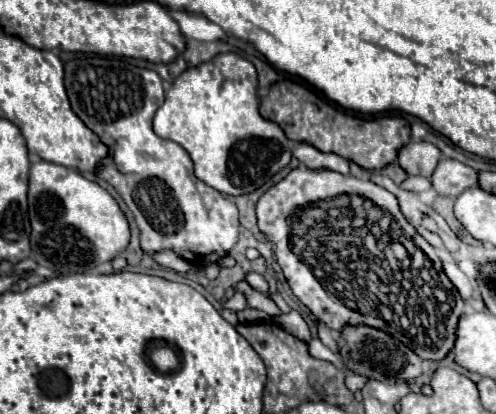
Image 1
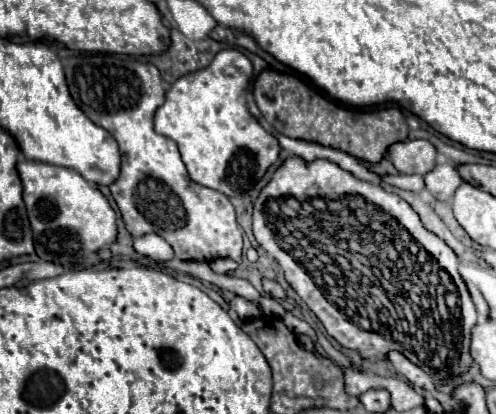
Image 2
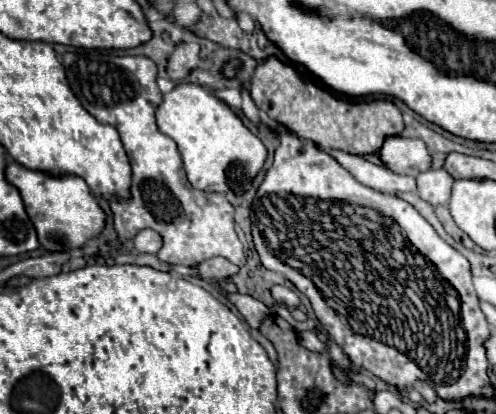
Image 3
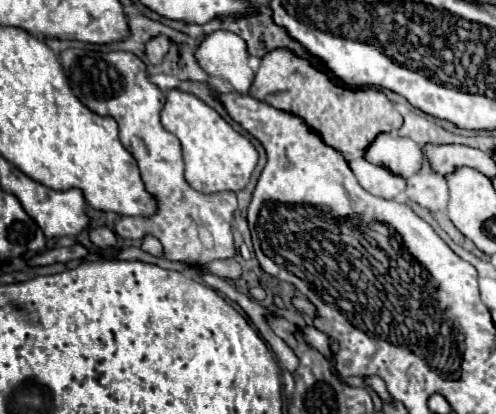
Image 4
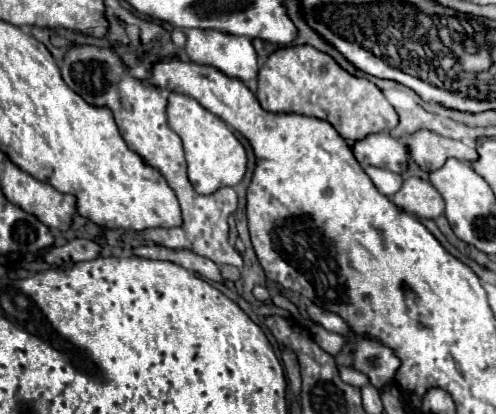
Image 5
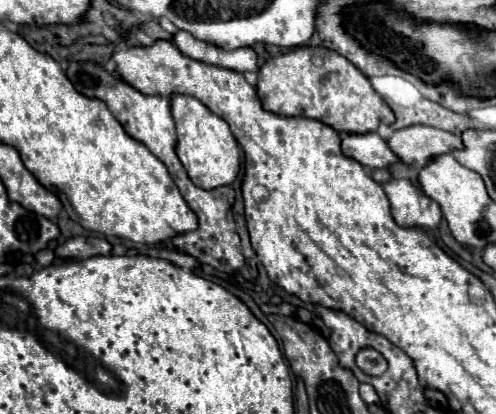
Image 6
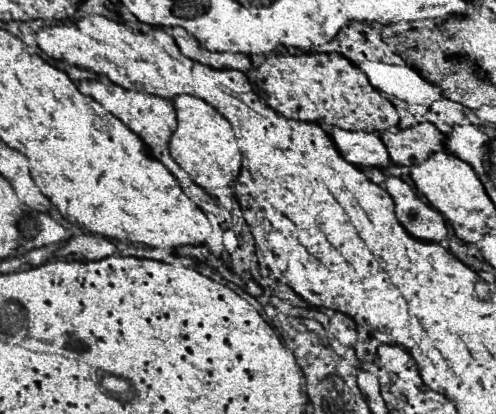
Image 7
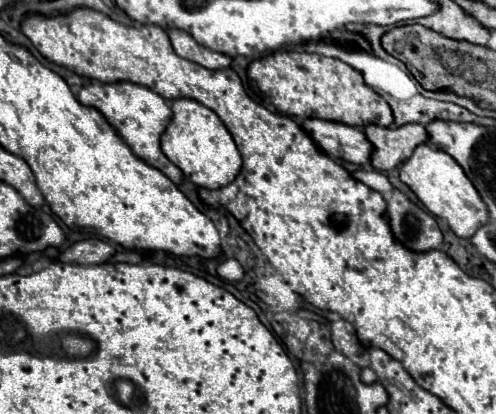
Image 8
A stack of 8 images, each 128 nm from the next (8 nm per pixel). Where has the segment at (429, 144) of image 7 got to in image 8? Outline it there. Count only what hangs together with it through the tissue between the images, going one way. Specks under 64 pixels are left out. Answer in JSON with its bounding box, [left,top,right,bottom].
[364,124,428,172]

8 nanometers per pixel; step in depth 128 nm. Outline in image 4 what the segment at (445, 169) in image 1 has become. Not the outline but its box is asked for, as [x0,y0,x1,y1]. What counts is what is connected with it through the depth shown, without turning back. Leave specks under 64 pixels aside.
[406,174,448,212]

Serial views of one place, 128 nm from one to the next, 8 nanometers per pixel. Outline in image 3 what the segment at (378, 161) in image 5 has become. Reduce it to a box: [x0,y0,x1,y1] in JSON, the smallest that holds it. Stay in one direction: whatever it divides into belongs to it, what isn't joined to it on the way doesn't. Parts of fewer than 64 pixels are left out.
[378,136,430,176]

